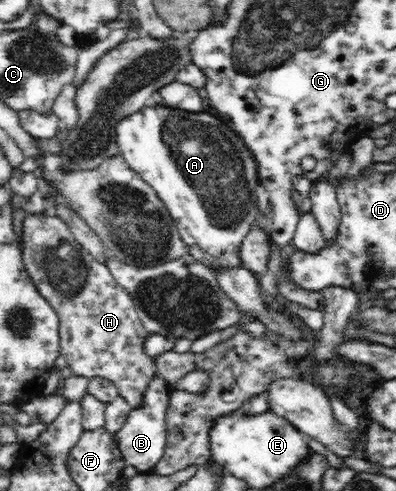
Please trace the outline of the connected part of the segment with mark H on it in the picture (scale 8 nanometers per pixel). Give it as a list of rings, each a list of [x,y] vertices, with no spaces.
[[[28,215],[24,219],[22,253],[23,264],[26,265],[30,280],[59,317],[59,350],[73,375],[83,375],[89,379],[109,379],[132,408],[140,408],[147,396],[148,384],[155,375],[155,359],[144,352],[144,341],[147,341],[149,333],[138,317],[131,293],[114,280],[106,264],[96,261],[94,256],[76,241],[68,224],[58,216]]]

